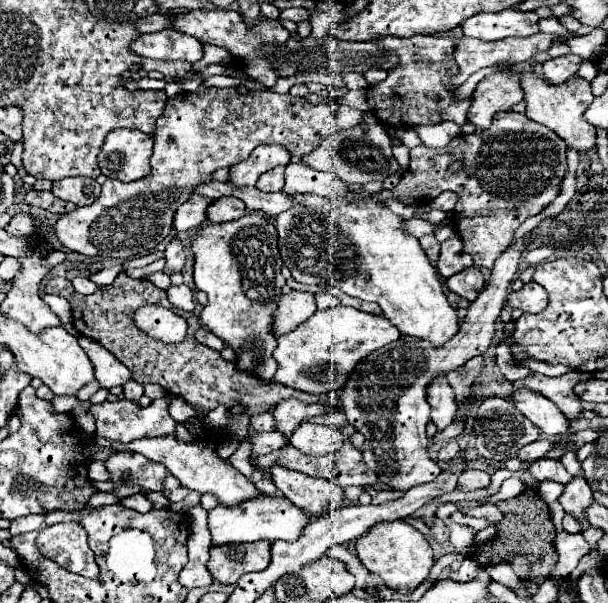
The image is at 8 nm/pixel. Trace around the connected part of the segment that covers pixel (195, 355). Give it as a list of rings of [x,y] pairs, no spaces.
[[[124,271],[114,279],[112,285],[102,285],[92,295],[80,295],[74,291],[70,279],[66,277],[52,277],[46,287],[46,293],[62,295],[72,305],[72,323],[76,331],[84,337],[90,337],[98,341],[102,347],[106,347],[120,363],[128,365],[134,379],[140,385],[146,383],[158,383],[168,393],[186,399],[196,411],[212,411],[220,403],[232,407],[232,405],[244,405],[250,409],[250,415],[272,411],[280,401],[288,397],[296,397],[306,403],[326,401],[330,405],[338,403],[336,393],[328,395],[312,395],[312,393],[300,393],[296,389],[272,383],[272,387],[264,387],[260,379],[252,379],[252,375],[244,375],[244,371],[236,371],[236,365],[232,361],[224,361],[218,351],[204,347],[194,339],[194,333],[200,329],[200,321],[194,313],[182,311],[182,315],[188,319],[188,335],[182,343],[166,345],[156,339],[148,339],[134,323],[132,323],[132,311],[144,303],[162,303],[164,307],[170,307],[170,301],[166,297],[166,291],[150,283],[148,279],[130,279]]]

